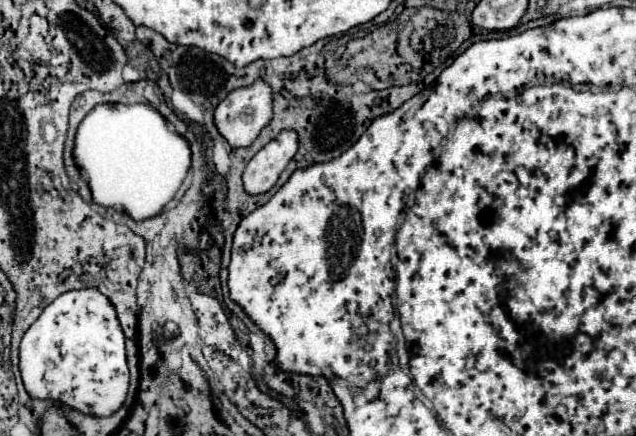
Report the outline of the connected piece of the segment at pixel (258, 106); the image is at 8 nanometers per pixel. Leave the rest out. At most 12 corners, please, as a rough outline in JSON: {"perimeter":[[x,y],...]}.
{"perimeter":[[264,82],[234,90],[214,112],[234,148],[250,146],[272,118]]}

